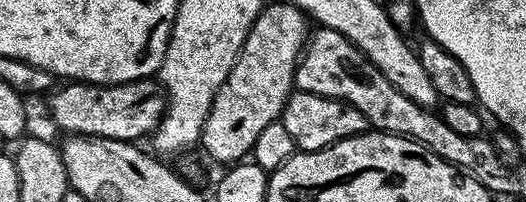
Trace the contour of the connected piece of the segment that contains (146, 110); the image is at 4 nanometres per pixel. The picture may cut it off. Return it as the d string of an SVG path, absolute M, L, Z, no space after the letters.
M150 77L147 79L136 79L126 83L78 83L76 81L66 82L65 87L58 86L48 96L49 115L57 127L62 127L69 135L90 135L100 139L114 139L115 141L141 141L141 138L152 136L165 116L165 104L167 96L158 80Z

